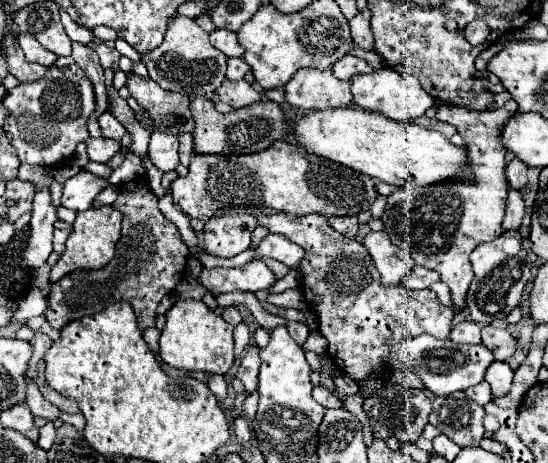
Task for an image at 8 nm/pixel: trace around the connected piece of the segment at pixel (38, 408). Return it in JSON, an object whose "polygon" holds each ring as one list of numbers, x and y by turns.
{"polygon":[[28,382,28,398,26,398,26,404,30,406,32,414,34,416,40,416,40,418,46,418,50,422,58,420,60,418,60,408,56,408,54,404,46,402,44,396,40,394,38,386,34,386,32,382]]}

